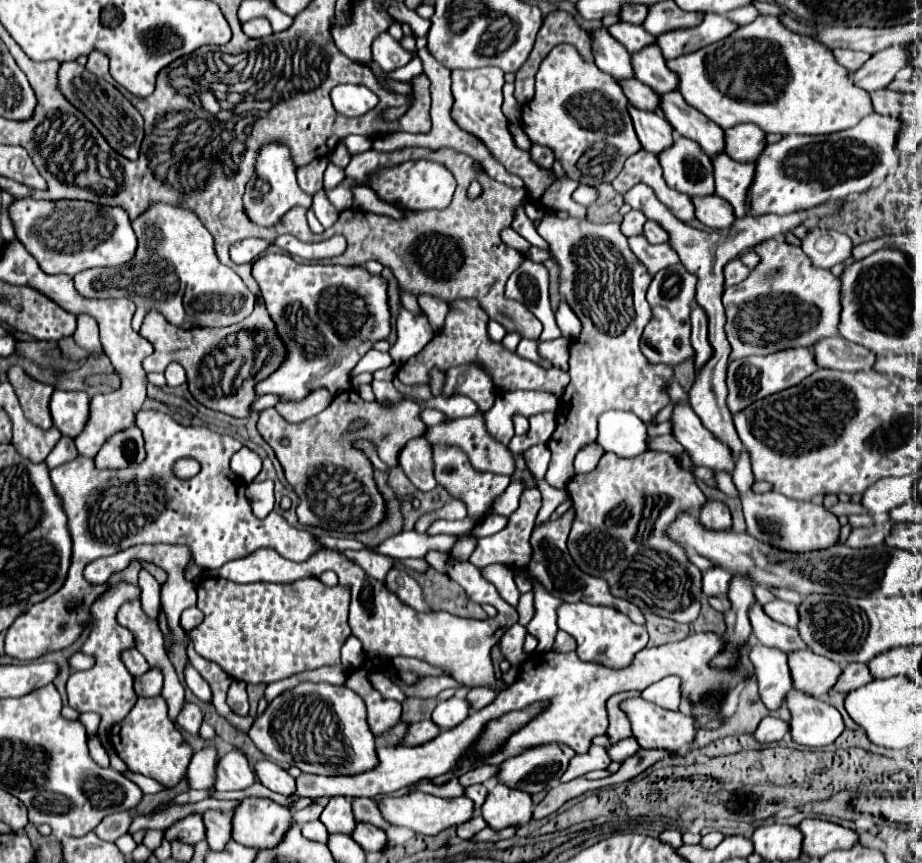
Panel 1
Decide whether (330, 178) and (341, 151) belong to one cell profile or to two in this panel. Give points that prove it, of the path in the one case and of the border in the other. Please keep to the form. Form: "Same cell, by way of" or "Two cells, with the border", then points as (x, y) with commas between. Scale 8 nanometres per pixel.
Two cells, with the border (328, 161), (333, 162), (333, 164), (336, 164), (337, 166), (340, 166), (343, 170)

